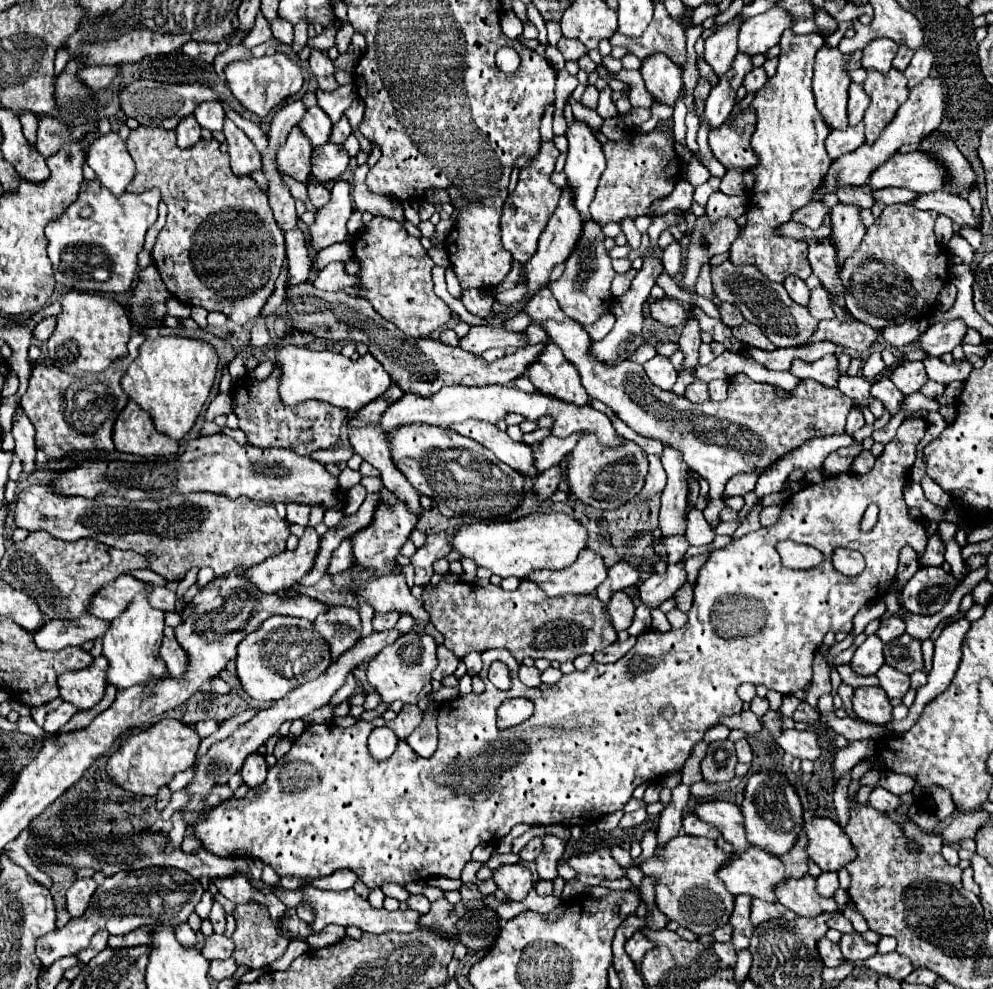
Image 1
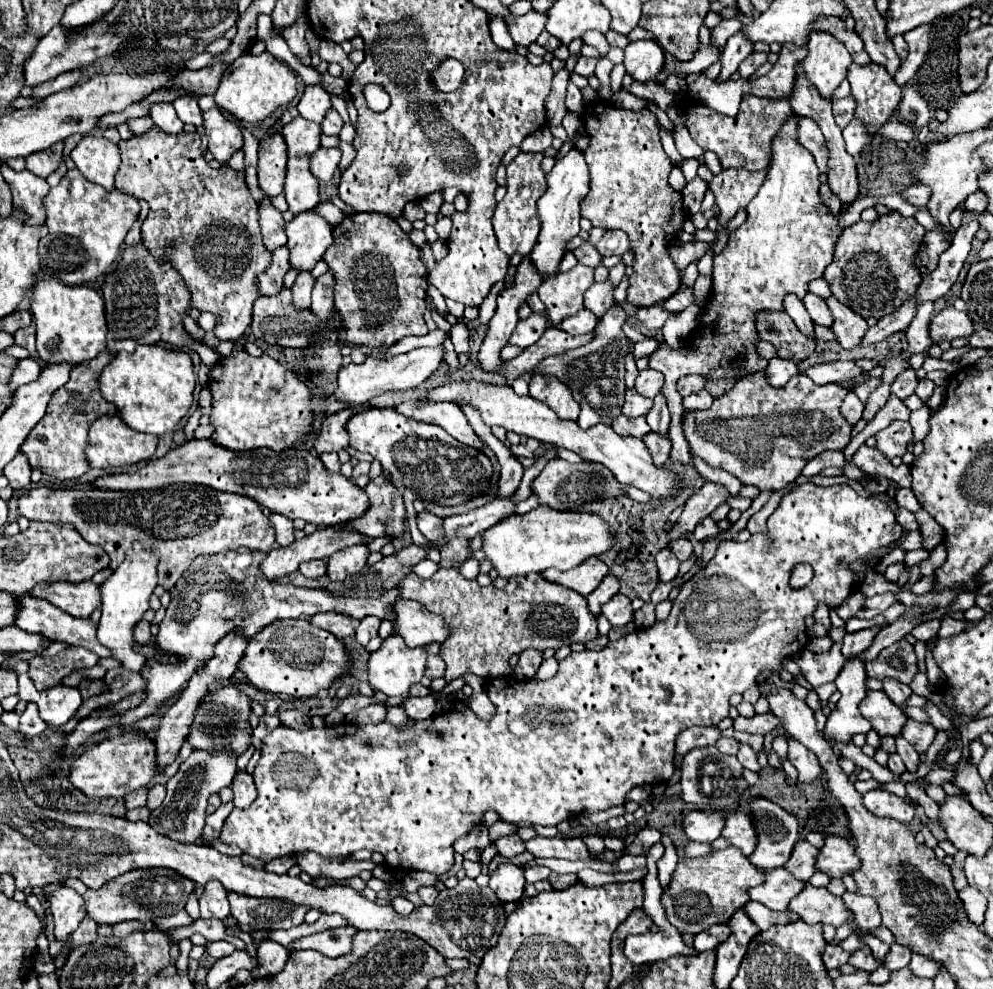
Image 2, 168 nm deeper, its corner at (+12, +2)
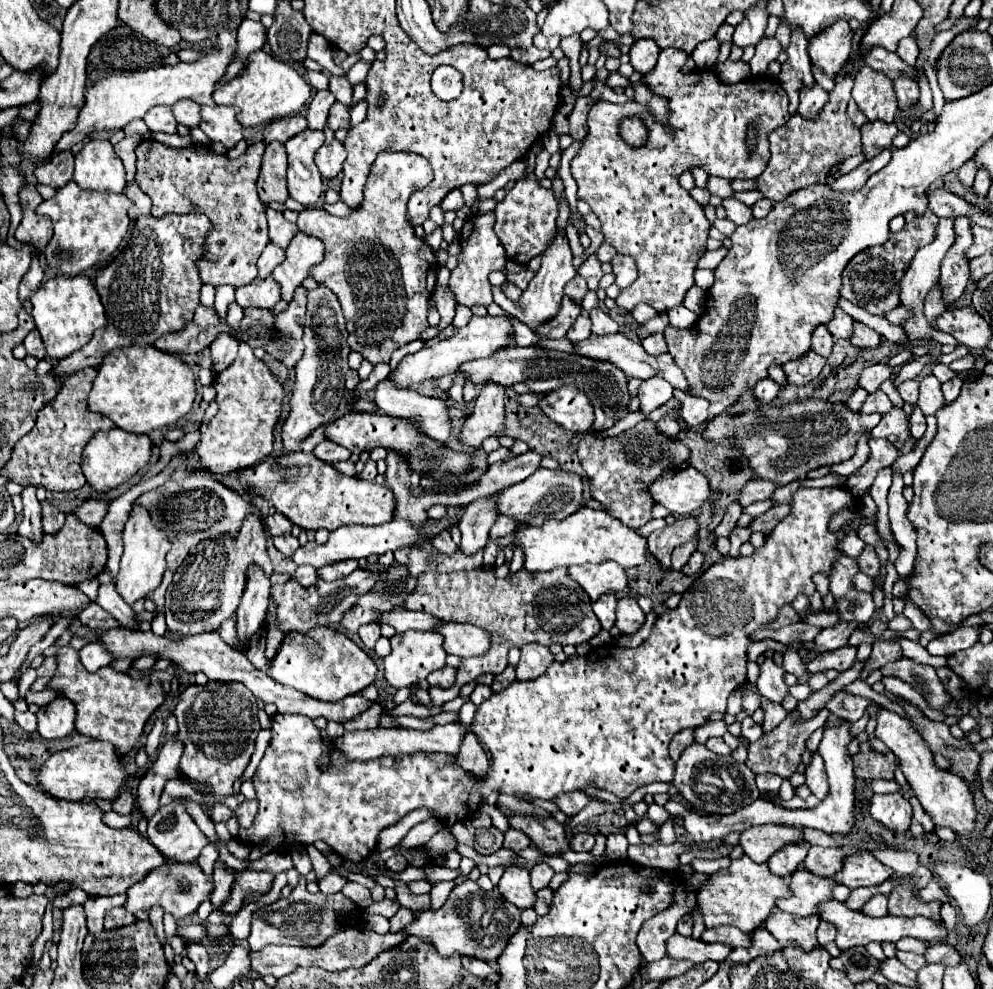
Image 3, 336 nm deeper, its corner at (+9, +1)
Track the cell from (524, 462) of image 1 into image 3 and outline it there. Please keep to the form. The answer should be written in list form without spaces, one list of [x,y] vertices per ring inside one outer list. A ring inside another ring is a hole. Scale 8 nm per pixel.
[[[383,380],[375,388],[375,404],[383,414],[417,420],[439,442],[447,442],[453,434],[449,406],[443,398],[423,396],[415,390],[397,390],[389,380]]]

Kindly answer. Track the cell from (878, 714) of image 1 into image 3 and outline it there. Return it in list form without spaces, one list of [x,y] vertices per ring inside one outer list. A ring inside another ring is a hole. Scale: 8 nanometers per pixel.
[[[881,708],[875,718],[877,718],[875,736],[881,742],[885,742],[891,748],[891,752],[899,758],[901,770],[903,770],[911,790],[919,798],[925,812],[933,818],[935,826],[951,828],[957,836],[973,834],[977,812],[975,812],[973,794],[969,792],[967,782],[947,770],[935,768],[933,752],[927,748],[927,744],[921,740],[921,736],[917,736],[917,732],[913,732],[913,726],[905,718],[901,718],[899,714],[895,714],[893,710],[887,710],[887,708]]]

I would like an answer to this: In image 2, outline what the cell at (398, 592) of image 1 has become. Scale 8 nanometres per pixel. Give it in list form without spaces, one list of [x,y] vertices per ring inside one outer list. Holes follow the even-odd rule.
[[[396,599],[396,621],[392,623],[408,647],[422,647],[428,643],[444,643],[450,637],[450,625],[440,615],[426,611],[416,601]]]

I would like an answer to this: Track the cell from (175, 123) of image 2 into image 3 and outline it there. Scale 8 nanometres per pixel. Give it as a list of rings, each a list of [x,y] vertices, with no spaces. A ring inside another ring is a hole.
[[[153,106],[143,120],[147,128],[153,132],[165,132],[165,134],[177,132],[177,120],[171,112],[171,106]]]

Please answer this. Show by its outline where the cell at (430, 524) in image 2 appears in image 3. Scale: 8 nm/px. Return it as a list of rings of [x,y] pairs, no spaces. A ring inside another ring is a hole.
[[[445,530],[441,534],[437,534],[433,538],[433,546],[439,550],[439,552],[445,552],[445,554],[453,554],[457,550],[457,544],[451,540],[451,534]]]

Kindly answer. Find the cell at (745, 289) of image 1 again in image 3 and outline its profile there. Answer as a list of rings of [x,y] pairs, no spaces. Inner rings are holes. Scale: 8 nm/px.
[[[809,350],[807,354],[803,354],[801,358],[795,358],[795,360],[789,360],[783,364],[783,370],[787,374],[787,382],[791,384],[797,384],[797,386],[803,386],[807,384],[809,380],[817,378],[821,368],[825,366],[825,358],[815,354],[813,350]]]

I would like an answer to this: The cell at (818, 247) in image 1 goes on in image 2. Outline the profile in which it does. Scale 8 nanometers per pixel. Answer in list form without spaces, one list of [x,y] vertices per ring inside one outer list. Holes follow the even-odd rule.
[[[828,297],[826,303],[834,315],[832,329],[834,329],[834,335],[838,335],[838,343],[844,349],[858,347],[862,341],[862,335],[866,335],[866,327],[868,327],[866,319],[850,311],[850,307],[842,305],[836,297]]]

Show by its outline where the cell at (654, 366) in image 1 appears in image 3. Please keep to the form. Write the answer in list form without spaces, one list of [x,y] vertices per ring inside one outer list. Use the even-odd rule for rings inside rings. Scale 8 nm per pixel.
[[[653,376],[653,378],[647,378],[641,382],[637,396],[641,400],[643,412],[649,414],[655,408],[663,406],[673,396],[673,386],[667,380],[663,380],[661,376]]]

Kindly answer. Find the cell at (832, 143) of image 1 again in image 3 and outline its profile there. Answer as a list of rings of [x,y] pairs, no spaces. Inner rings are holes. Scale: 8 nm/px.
[[[867,122],[861,126],[861,142],[863,142],[863,156],[865,160],[871,160],[885,148],[891,148],[893,138],[897,136],[899,128],[897,124],[887,124],[887,122]]]

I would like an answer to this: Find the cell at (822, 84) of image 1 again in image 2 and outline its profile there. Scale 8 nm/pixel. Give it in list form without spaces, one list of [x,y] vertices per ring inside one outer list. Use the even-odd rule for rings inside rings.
[[[828,31],[812,33],[808,55],[802,65],[806,69],[806,77],[824,99],[830,99],[840,81],[846,79],[850,63],[850,53],[838,39],[834,39],[834,35]]]

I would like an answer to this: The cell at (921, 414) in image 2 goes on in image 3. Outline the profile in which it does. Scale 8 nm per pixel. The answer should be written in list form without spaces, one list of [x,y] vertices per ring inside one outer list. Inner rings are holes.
[[[927,374],[927,376],[921,380],[917,406],[921,408],[921,412],[923,412],[925,416],[931,416],[931,414],[935,414],[937,408],[941,408],[943,404],[945,404],[945,400],[943,400],[943,392],[941,392],[941,382],[939,382],[933,374]]]

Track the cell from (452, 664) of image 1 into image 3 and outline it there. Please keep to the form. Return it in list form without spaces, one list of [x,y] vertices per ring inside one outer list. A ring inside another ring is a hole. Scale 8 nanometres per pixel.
[[[445,666],[445,668],[439,668],[437,672],[431,672],[431,676],[427,678],[427,682],[431,686],[441,686],[441,688],[449,688],[453,686],[453,680],[455,680],[455,668],[451,666]]]

